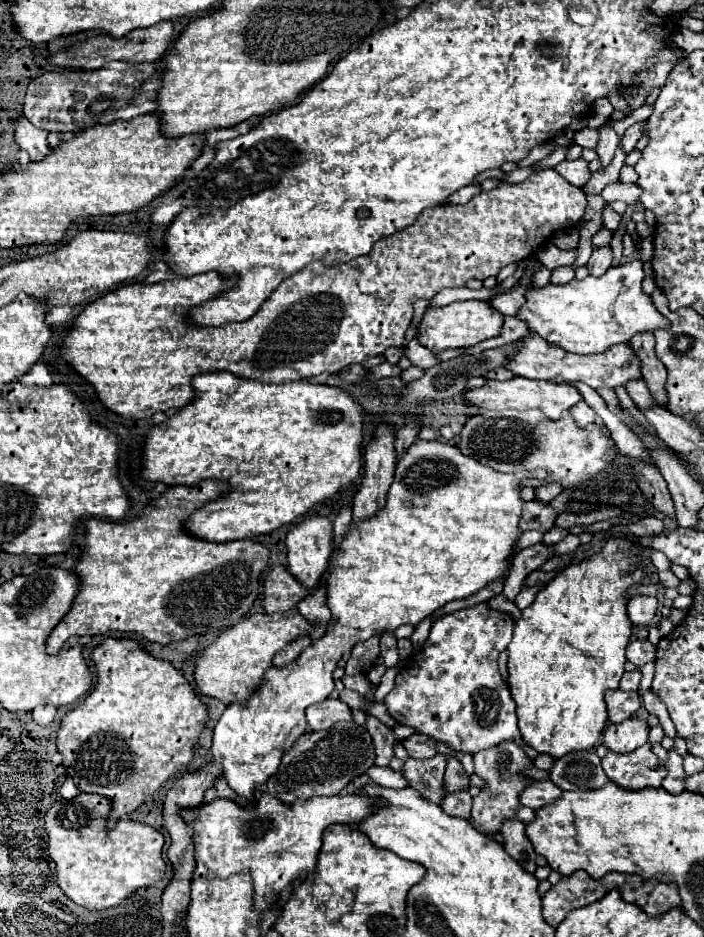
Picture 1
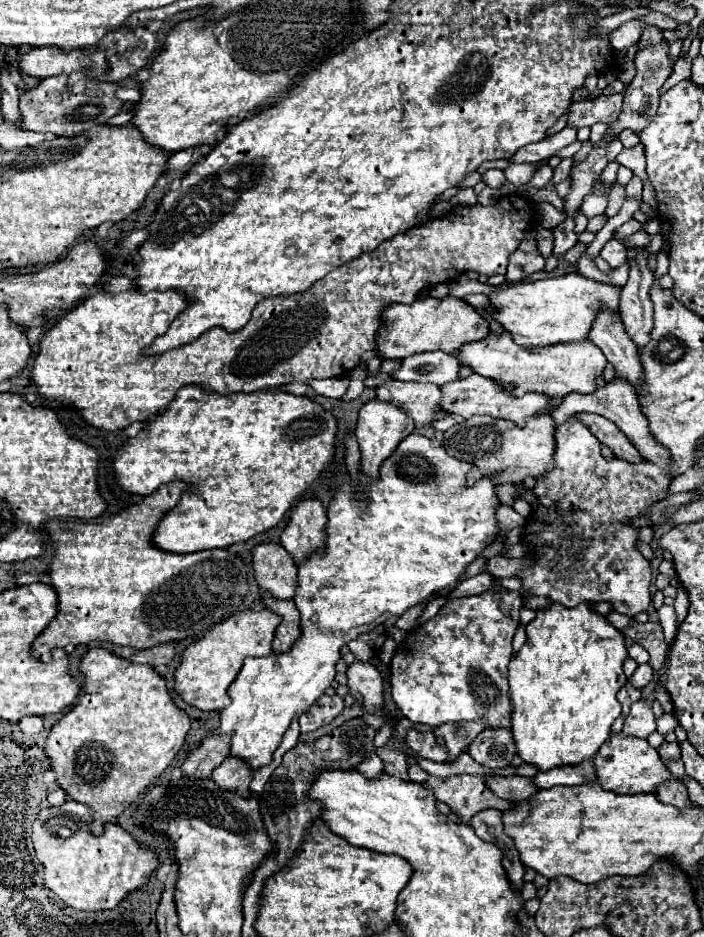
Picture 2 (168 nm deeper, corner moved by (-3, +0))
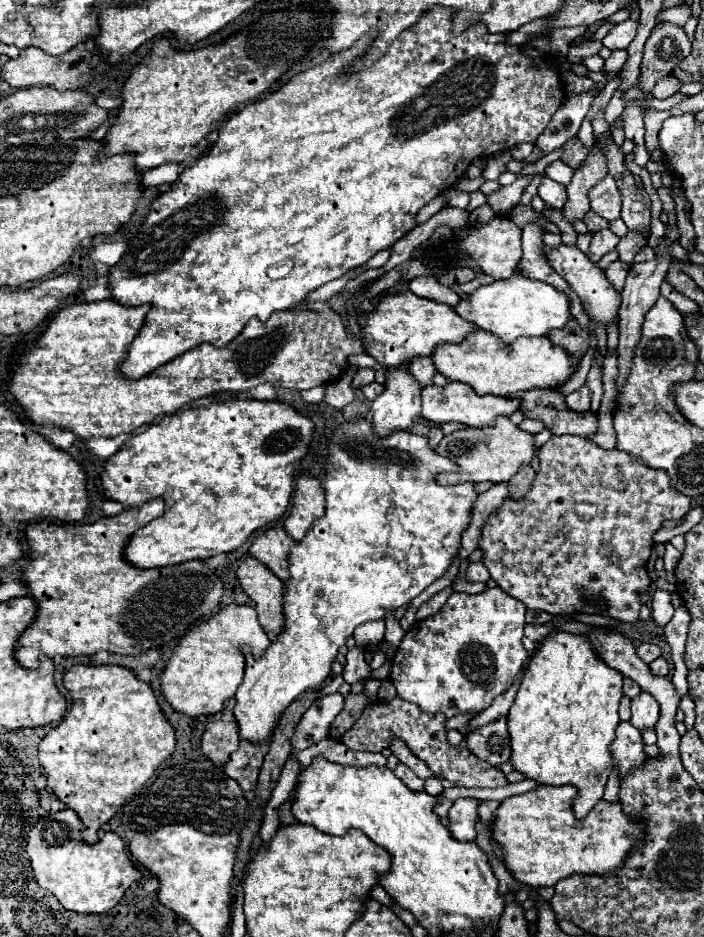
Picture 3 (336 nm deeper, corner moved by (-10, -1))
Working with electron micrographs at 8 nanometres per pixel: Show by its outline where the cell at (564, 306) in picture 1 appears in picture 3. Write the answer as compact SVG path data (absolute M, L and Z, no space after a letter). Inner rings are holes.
M520 273L512 275L512 279L502 279L478 287L476 291L460 297L458 305L452 309L456 309L456 313L468 323L474 323L478 329L488 331L506 343L514 341L516 337L548 335L550 329L564 327L570 319L570 303L562 291L548 283L528 279Z

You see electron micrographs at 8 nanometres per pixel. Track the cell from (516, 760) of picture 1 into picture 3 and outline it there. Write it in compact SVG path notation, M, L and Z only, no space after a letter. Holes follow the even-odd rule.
M496 719L496 723L476 727L476 731L470 731L466 735L466 745L476 757L494 767L510 761L510 737L506 719Z

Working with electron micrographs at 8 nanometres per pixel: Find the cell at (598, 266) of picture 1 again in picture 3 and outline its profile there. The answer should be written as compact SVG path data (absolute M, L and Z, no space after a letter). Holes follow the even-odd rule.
M628 231L628 235L624 239L620 239L620 243L616 245L618 249L618 259L624 261L624 263L632 263L634 255L648 243L648 237L650 237L650 231L648 235L636 235L636 231Z

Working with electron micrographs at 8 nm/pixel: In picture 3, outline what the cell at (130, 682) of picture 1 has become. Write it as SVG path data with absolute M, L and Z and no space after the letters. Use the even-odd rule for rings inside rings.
M74 665L66 675L64 675L64 687L70 691L70 701L72 701L72 707L70 711L66 713L64 721L58 723L58 727L50 729L48 735L40 741L38 745L38 759L40 759L40 765L44 769L44 777L46 777L46 791L54 793L62 803L66 803L72 811L76 811L80 815L80 821L84 825L82 829L82 841L84 843L96 843L98 841L98 829L110 821L110 817L114 817L115 814L124 806L124 803L128 803L132 800L132 797L136 792L142 790L142 787L146 785L146 781L150 781L150 777L154 775L154 771L158 769L158 765L162 761L166 761L170 757L170 753L174 751L176 747L176 735L174 735L174 727L168 723L168 719L164 717L164 713L160 711L158 703L156 703L156 697L152 693L152 687L148 683L142 683L136 679L136 675L132 671L128 671L126 667L118 667L118 665Z

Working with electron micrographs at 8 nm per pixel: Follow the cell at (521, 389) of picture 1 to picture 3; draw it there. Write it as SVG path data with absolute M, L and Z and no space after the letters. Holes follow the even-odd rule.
M448 383L444 387L428 385L422 389L422 417L434 425L442 423L462 423L466 427L484 427L492 423L500 415L512 415L520 407L518 399L494 397L494 395L478 395L468 383Z

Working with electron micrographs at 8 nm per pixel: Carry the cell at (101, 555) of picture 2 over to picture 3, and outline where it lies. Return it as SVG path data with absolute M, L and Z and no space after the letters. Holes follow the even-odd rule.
M154 499L154 501L148 501L144 503L142 507L134 507L134 509L126 509L114 517L102 517L94 523L74 523L74 525L56 525L56 523L50 523L50 521L36 521L36 523L28 523L24 535L26 535L26 541L28 541L28 547L30 547L30 563L26 565L26 569L22 571L22 579L24 579L24 585L28 587L28 595L36 601L36 607L38 607L38 613L36 613L36 619L32 621L32 627L28 627L28 631L24 631L24 635L20 635L18 643L16 643L16 663L26 667L26 669L34 669L38 665L38 655L44 653L46 657L74 657L74 655L94 655L98 651L110 651L110 653L118 653L118 655L140 655L148 649L164 649L170 643L176 643L188 629L196 627L198 623L202 623L204 619L208 619L214 611L218 611L218 605L220 605L220 597L224 593L224 585L222 581L216 577L214 571L206 569L202 561L188 561L188 563L180 563L180 565L172 565L172 567L162 567L162 569L136 569L132 567L130 563L124 561L124 547L130 539L130 535L144 527L146 523L150 523L152 519L160 517L164 513L164 503L162 499Z

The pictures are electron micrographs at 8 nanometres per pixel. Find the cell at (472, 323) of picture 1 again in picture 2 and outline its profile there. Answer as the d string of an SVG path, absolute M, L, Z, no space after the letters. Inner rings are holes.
M445 296L445 298L423 298L413 304L391 304L383 310L385 326L377 334L377 352L383 358L403 360L411 354L441 350L447 354L457 354L457 350L465 342L477 342L489 334L489 322L479 314L473 306L469 306L461 298Z

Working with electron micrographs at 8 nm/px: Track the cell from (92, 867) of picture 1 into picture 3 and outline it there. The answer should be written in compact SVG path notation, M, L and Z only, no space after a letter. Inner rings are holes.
M70 809L48 813L42 817L28 835L28 857L34 871L36 883L50 891L68 911L100 915L110 911L126 893L126 889L142 877L126 855L124 841L112 833L102 833L102 839L94 845L88 845L80 839L82 823L78 815Z

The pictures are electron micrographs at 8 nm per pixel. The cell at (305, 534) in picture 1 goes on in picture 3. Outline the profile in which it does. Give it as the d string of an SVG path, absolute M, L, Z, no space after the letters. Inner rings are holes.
M298 477L294 489L294 503L284 521L286 531L298 541L306 535L308 527L324 515L324 491L318 479L314 477Z

